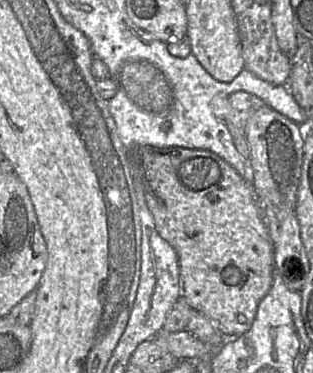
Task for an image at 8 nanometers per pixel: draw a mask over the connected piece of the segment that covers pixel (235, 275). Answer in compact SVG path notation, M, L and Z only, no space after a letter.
M141 145L137 146L135 150L130 150L129 156L131 159L131 175L134 180L134 187L135 180L141 179L142 190L147 206L153 216L155 228L159 235L175 249L178 255L182 296L185 297L191 309L197 310L206 316L225 338L234 338L242 335L252 326L258 305L271 288L275 268L273 243L267 225L262 218L262 210L260 210L254 186L248 183L220 156L208 150Z

